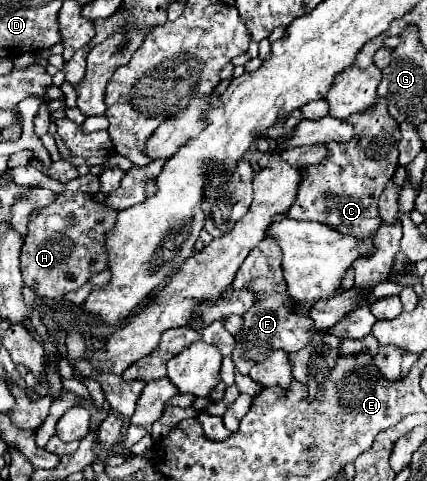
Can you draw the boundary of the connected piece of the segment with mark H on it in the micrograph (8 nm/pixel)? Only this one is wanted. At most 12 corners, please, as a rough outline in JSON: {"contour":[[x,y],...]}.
{"contour":[[62,191],[30,215],[26,287],[60,299],[104,269],[116,211]]}

